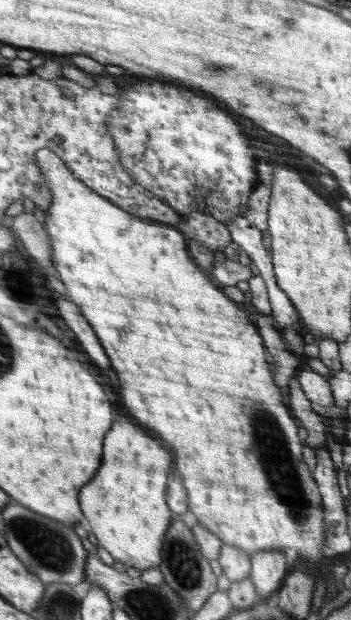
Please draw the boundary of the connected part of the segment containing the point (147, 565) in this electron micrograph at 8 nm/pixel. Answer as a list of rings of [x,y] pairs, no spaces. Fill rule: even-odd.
[[[120,417],[118,425],[114,425],[114,433],[106,437],[106,465],[102,465],[102,469],[98,469],[98,477],[94,477],[94,481],[90,481],[86,489],[82,489],[82,513],[85,515],[84,519],[88,519],[88,523],[92,525],[90,530],[96,536],[99,546],[116,562],[122,562],[126,567],[135,567],[143,572],[161,565],[164,537],[172,517],[164,501],[170,465],[170,447],[166,447],[160,439],[150,439],[148,433],[144,433],[130,419]]]

